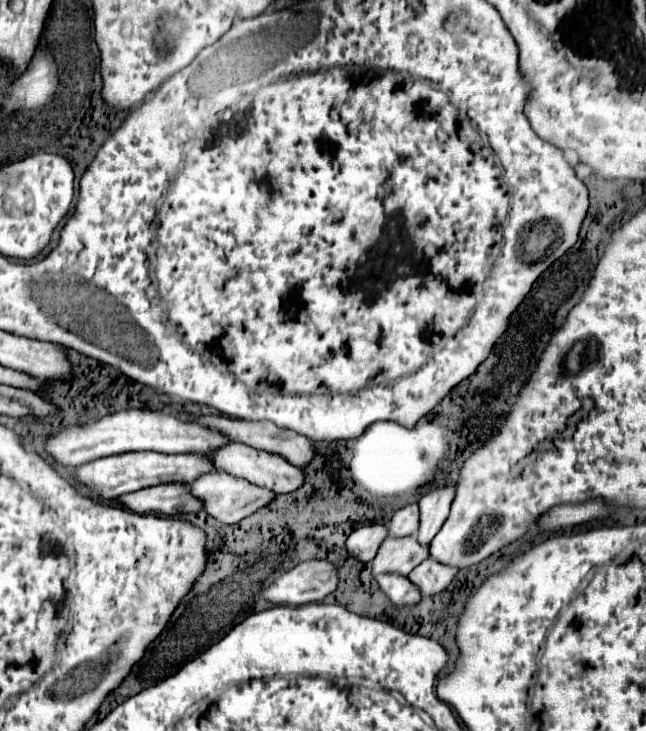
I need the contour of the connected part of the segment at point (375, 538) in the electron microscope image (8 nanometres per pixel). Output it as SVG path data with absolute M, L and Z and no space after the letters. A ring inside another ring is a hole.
M380 524L364 526L348 534L344 548L356 560L370 562L376 556L376 550L384 538L386 538L386 526L380 526Z

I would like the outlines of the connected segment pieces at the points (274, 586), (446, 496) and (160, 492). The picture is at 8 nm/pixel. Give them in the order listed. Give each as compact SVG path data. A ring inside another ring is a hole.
M308 560L280 574L262 596L272 604L300 606L306 602L320 602L336 590L336 584L338 576L334 564L326 560Z
M454 486L436 488L434 492L420 498L420 528L416 534L416 540L422 546L428 546L436 532L442 528L442 524L448 518L450 504L454 500Z
M158 484L138 492L122 494L116 500L136 514L176 516L202 510L202 504L198 504L198 500L190 498L188 494L190 492L186 492L186 484Z

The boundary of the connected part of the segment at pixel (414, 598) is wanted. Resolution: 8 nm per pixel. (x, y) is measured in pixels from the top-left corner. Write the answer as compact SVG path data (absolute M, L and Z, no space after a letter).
M376 576L380 590L388 596L388 600L392 602L394 608L406 608L406 606L414 606L420 602L418 596L418 588L414 588L414 584L410 584L408 578L402 576Z

